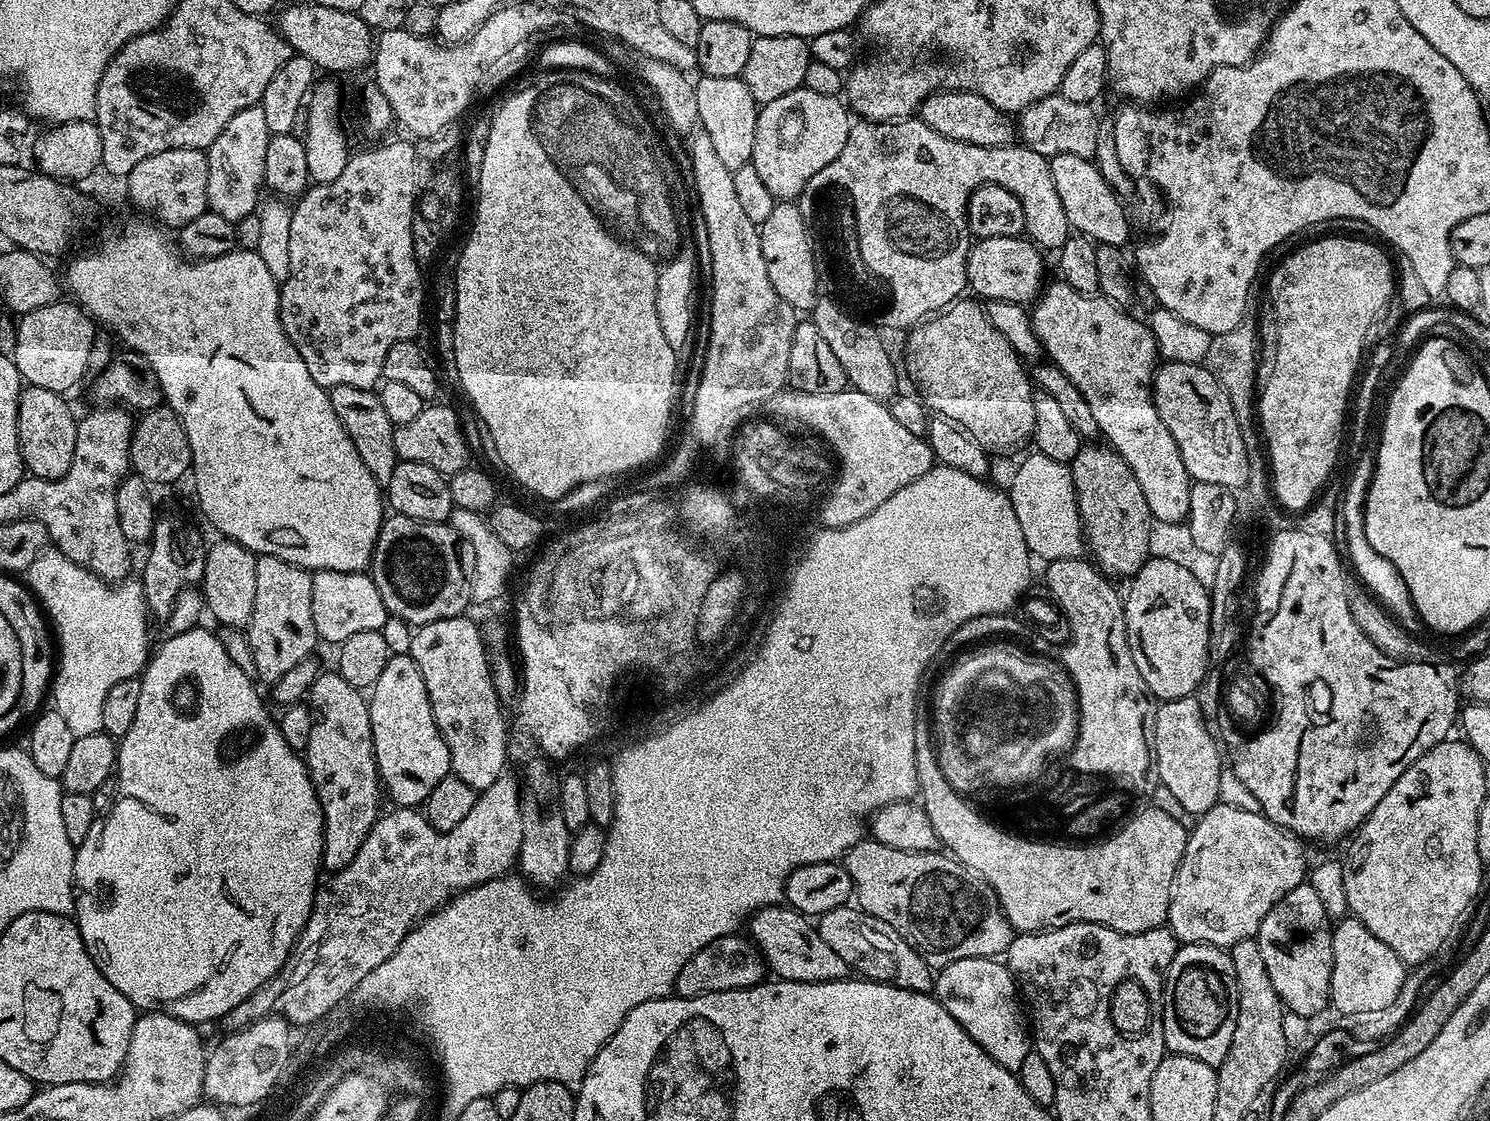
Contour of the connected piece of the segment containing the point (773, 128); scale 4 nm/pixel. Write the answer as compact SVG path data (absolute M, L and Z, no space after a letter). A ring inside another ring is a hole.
M798 87L790 94L782 94L782 98L774 98L774 102L757 111L750 163L777 201L795 201L796 195L807 189L810 178L842 154L852 123L849 109L840 96L814 94L814 90Z

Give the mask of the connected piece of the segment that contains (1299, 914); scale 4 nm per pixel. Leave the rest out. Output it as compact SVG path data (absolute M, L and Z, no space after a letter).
M1311 883L1299 884L1286 898L1282 898L1262 918L1262 926L1254 939L1262 950L1262 962L1266 962L1266 974L1278 990L1280 1003L1287 1011L1315 1018L1323 1008L1329 1007L1328 991L1332 977L1332 928L1330 917L1322 906Z

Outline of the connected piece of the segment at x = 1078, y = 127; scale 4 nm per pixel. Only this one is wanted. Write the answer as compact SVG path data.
M1059 94L1047 96L1019 113L1019 139L1023 147L1049 158L1058 154L1078 154L1078 158L1092 160L1096 147L1100 144L1100 132L1096 129L1096 110L1093 105L1070 102L1070 98Z

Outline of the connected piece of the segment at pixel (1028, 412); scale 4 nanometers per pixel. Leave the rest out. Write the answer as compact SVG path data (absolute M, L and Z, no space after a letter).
M961 298L948 305L943 312L919 323L907 333L908 353L904 360L908 363L908 376L916 383L915 391L925 408L937 416L953 420L984 447L989 454L1012 454L1032 439L1034 430L1034 391L1029 373L1016 351L994 330L990 318L984 312L984 304L975 299Z

